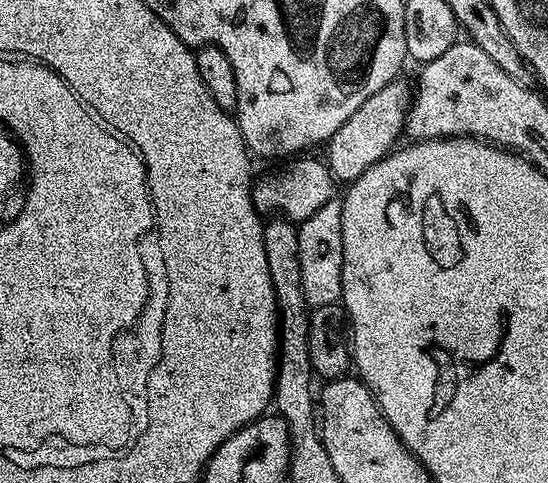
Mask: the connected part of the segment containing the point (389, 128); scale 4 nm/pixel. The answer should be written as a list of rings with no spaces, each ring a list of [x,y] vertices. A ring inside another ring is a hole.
[[[404,79],[386,83],[382,91],[374,91],[338,131],[326,142],[326,162],[337,182],[351,183],[362,176],[374,163],[397,148],[399,137],[404,133],[404,121],[408,118],[408,106],[412,104],[414,93]]]

